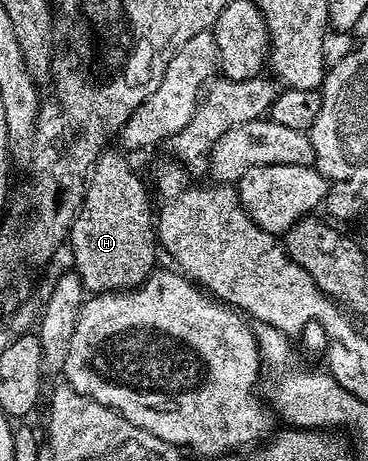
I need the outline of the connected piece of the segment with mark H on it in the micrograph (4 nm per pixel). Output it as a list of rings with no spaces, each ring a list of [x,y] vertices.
[[[106,148],[97,157],[81,210],[67,239],[68,245],[73,245],[72,269],[80,276],[90,295],[136,290],[158,265],[155,206],[149,203],[149,194],[140,176],[133,171],[132,164],[124,158],[126,155],[117,150]]]

